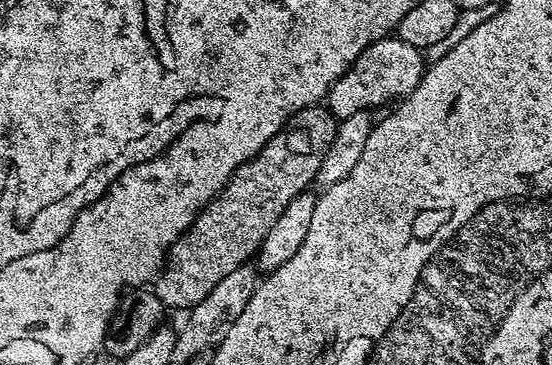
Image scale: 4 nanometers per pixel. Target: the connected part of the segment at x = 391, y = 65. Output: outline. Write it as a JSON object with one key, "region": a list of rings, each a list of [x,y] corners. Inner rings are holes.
{"region":[[[389,37],[374,41],[348,68],[346,73],[330,88],[326,96],[326,106],[337,120],[350,117],[350,113],[371,112],[372,107],[383,103],[399,101],[413,91],[426,70],[425,56],[421,48],[406,45],[406,41]],[[392,99],[392,100],[391,100]]]}

